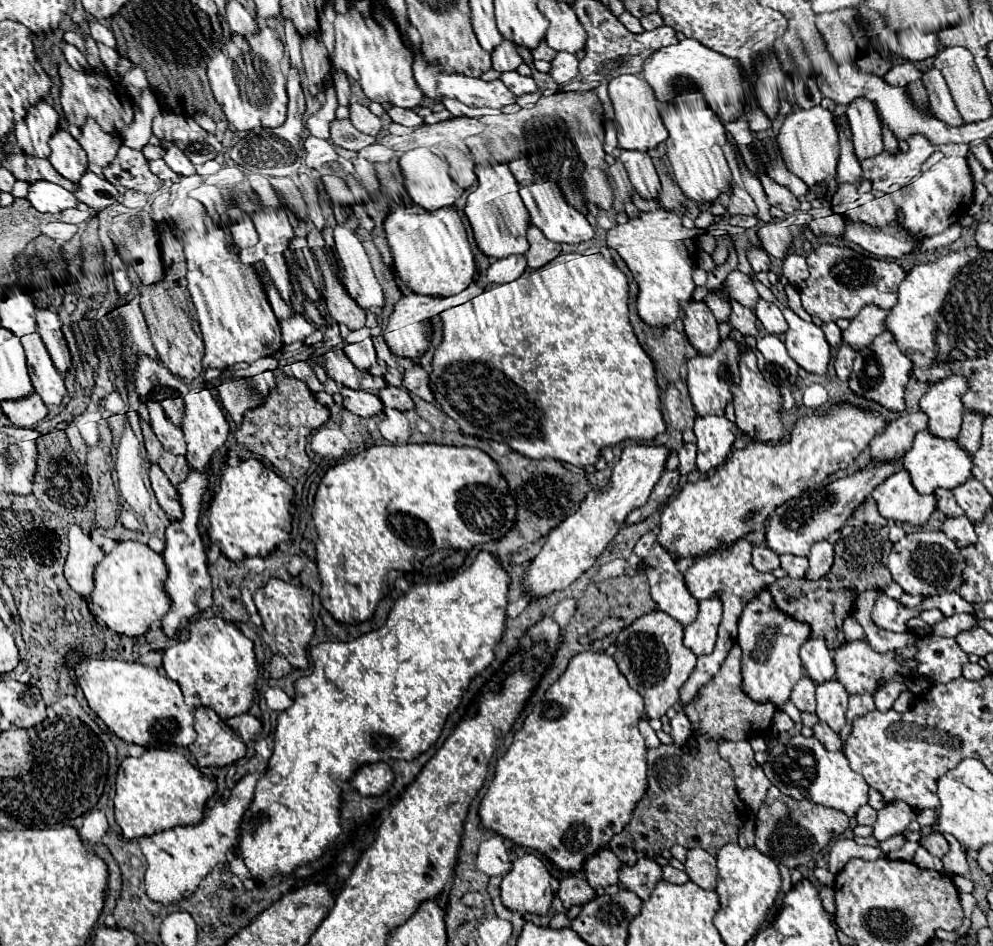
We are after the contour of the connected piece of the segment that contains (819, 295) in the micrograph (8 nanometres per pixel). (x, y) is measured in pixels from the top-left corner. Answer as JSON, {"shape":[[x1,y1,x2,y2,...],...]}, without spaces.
{"shape":[[819,245,809,257,809,279,807,287,801,291,803,307,809,315,819,317,821,321,837,321,837,319,853,319,865,305,879,305,883,309,891,309,897,303,899,283,905,279,905,271,887,259,863,257,853,249,843,249,835,245]]}

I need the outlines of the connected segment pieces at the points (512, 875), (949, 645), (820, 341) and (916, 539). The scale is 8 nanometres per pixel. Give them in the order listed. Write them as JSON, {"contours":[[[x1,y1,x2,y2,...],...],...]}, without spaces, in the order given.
{"contours":[[[521,855,501,881,501,899,513,911,545,915,553,901,551,873,537,855]],[[951,637,929,639,929,643,921,643,915,659,919,661,915,675,929,675,935,683,949,683,951,679,961,677,961,667,969,661,967,653]],[[789,307,783,309,783,315,789,323,789,329,785,333,785,347,793,361,809,373,825,375,831,361,831,347,825,341,825,333,821,331,821,327,803,321]],[[917,531,909,533,903,539,899,539,891,553,887,563,893,581,903,587,905,593,911,595,937,595,937,593,949,593,957,591,957,587,963,581,963,557,959,555,959,547,947,539,943,531]]]}

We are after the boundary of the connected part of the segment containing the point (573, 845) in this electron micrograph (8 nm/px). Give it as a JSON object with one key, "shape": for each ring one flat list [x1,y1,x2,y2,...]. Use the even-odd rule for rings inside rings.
{"shape":[[585,651,575,655,565,673,549,687,515,733,511,747,497,761,495,779,481,801,483,827,533,847,547,855,557,869,579,871,589,855,607,847,613,835,631,821,631,813,647,789,647,747,637,723,645,719,645,701,617,669,613,655]]}

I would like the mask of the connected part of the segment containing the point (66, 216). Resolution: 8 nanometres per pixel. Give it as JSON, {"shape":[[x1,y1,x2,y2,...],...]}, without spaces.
{"shape":[[75,207,75,209,65,209,65,211,59,215,59,219,61,219,63,223,81,225,81,223,85,223,85,221,89,221,89,219,91,219,91,213,89,213,89,211,85,211,85,209]]}

